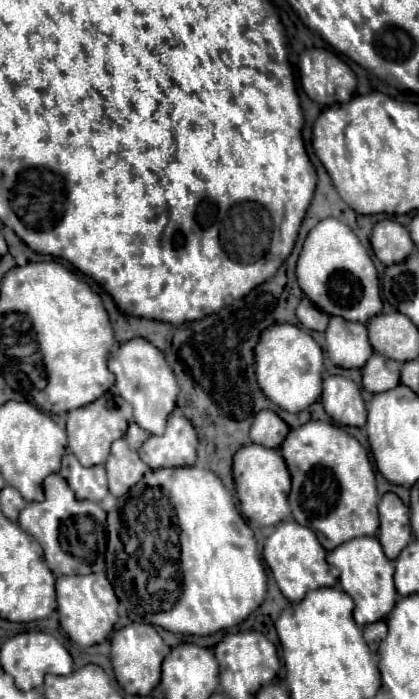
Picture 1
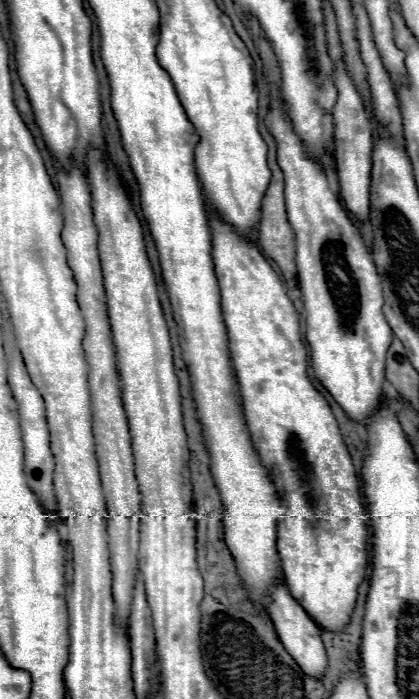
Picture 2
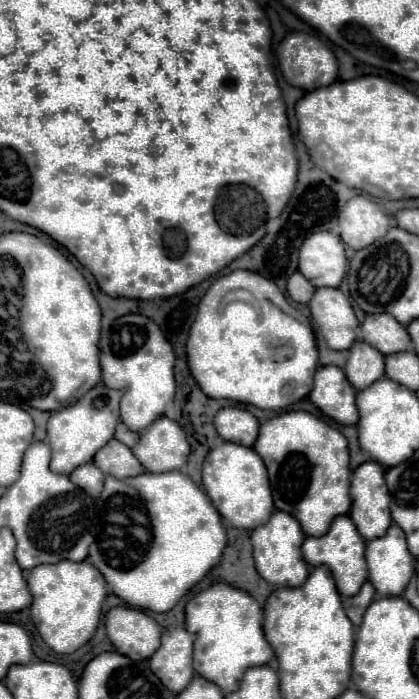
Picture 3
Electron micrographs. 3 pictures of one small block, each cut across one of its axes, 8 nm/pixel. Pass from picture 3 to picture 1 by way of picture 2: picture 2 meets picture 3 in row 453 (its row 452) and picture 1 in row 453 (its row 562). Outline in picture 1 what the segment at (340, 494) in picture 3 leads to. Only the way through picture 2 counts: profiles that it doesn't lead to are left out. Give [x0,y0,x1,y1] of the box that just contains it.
[280,420,378,550]

